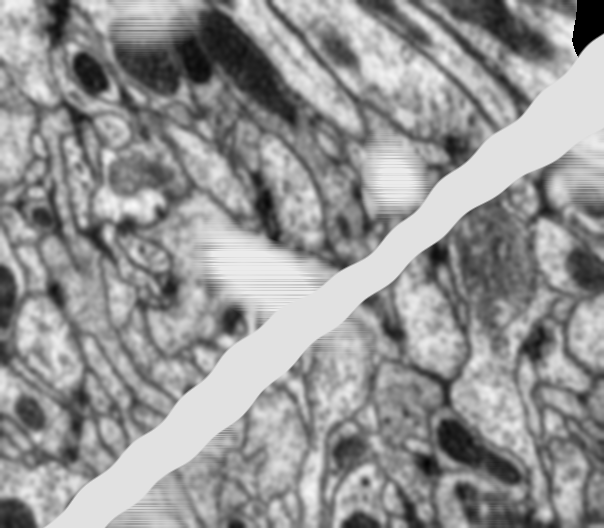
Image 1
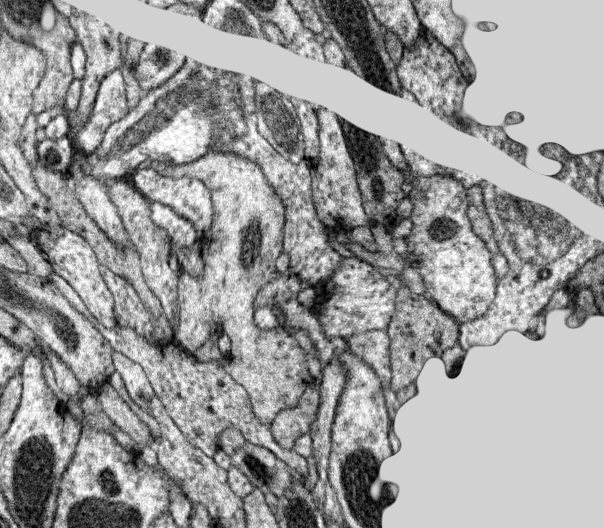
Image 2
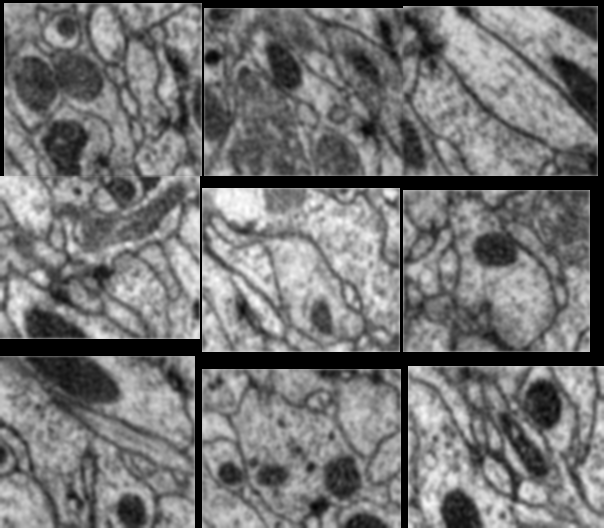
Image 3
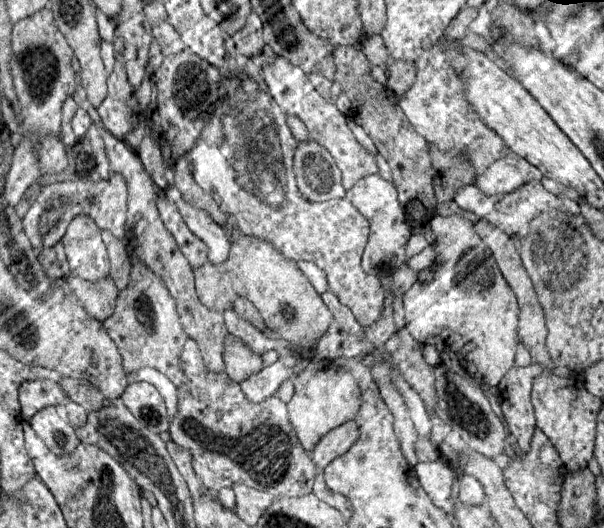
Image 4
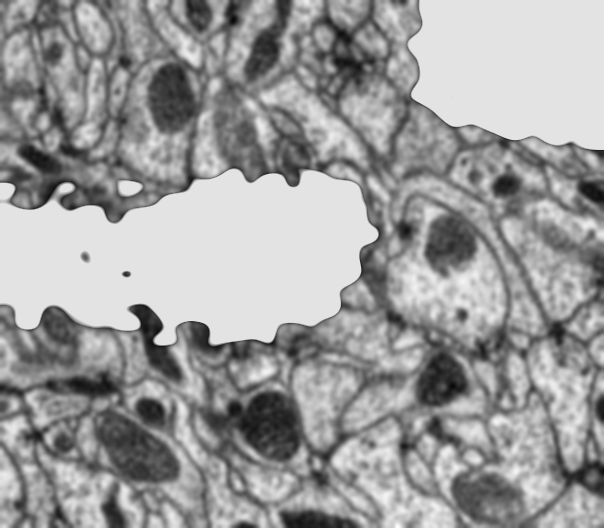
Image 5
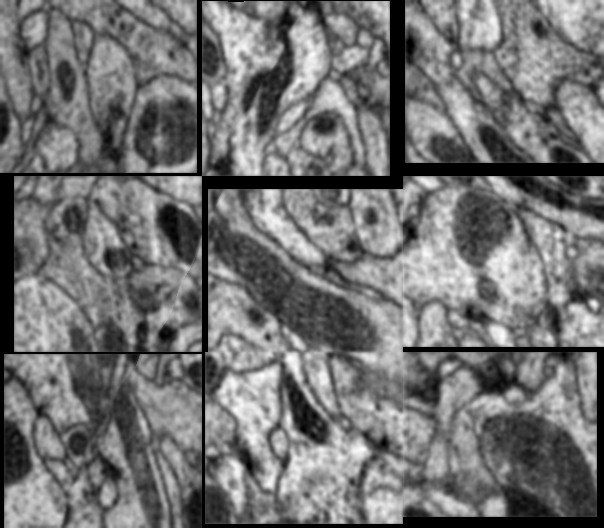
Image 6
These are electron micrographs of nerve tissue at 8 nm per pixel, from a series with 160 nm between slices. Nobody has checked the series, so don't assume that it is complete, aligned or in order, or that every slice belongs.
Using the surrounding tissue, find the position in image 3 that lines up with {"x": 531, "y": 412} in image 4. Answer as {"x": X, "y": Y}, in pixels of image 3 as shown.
{"x": 592, "y": 376}

